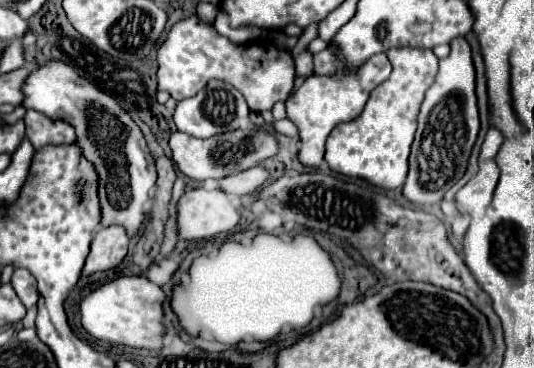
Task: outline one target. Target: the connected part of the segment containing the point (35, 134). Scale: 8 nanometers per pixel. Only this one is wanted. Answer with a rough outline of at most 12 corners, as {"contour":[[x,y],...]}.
{"contour":[[27,110],[27,138],[35,148],[71,144],[75,128]]}

